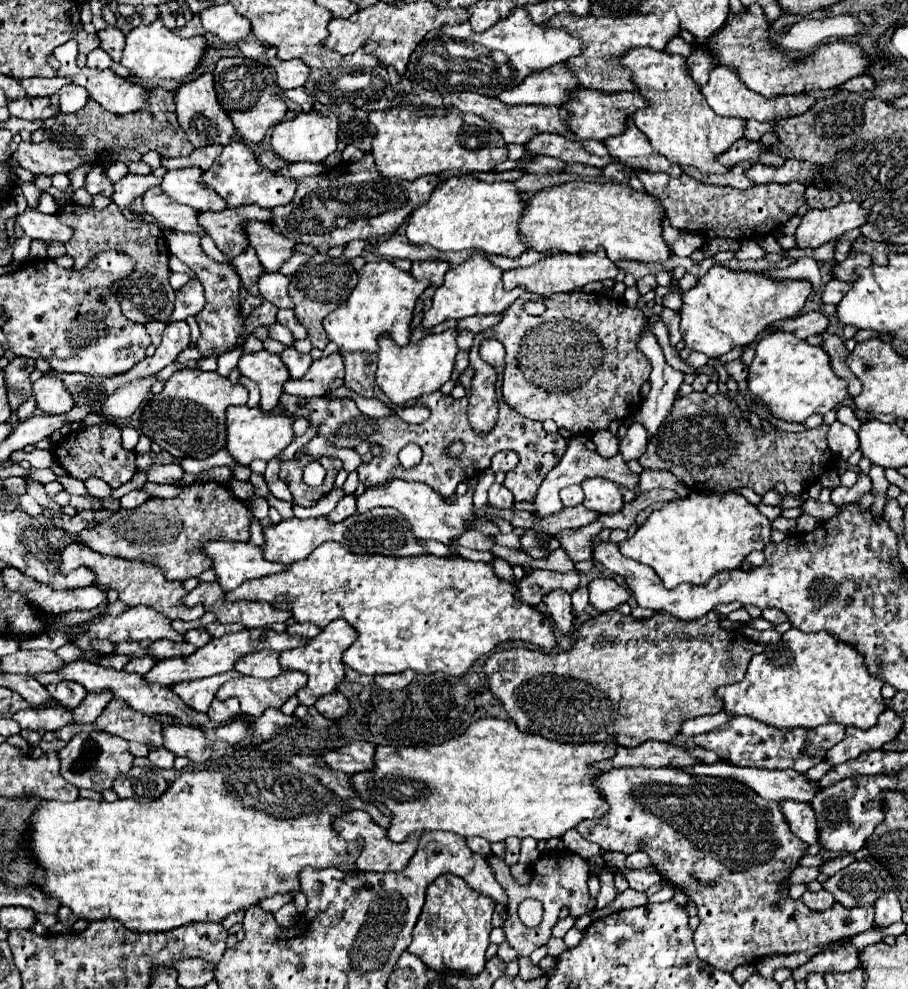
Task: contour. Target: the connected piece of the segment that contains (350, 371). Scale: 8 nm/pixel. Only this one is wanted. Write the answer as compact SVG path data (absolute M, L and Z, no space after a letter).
M345 354L345 386L353 392L367 396L367 398L379 398L383 404L389 406L389 400L385 400L385 394L375 384L375 370L377 370L377 356L375 354Z

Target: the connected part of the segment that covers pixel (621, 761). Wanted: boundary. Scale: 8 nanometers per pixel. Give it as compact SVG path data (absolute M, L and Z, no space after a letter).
M645 742L635 748L619 746L613 758L595 763L593 766L607 772L613 768L638 766L683 768L683 766L693 766L697 762L701 760L691 756L683 746L673 746L667 742Z

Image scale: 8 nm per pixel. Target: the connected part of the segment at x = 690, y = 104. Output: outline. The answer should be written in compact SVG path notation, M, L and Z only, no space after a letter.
M637 48L627 52L623 66L629 66L633 72L633 82L639 84L639 94L649 100L649 106L635 112L631 120L649 138L651 146L671 164L695 166L705 174L725 174L729 168L723 166L717 156L727 152L739 138L743 138L747 120L721 118L709 108L701 88L687 72L685 56L667 54L653 48Z

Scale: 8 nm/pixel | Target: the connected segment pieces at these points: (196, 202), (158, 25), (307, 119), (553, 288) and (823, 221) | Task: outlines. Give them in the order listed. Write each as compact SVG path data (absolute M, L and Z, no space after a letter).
M183 168L183 170L169 170L163 176L161 188L171 200L177 200L179 204L187 204L191 208L197 208L199 212L205 210L225 210L227 204L213 188L209 188L205 182L201 184L201 170L199 168Z
M157 18L151 26L137 26L135 30L131 30L127 34L121 64L127 66L129 70L133 70L135 80L161 80L161 78L179 80L179 78L193 74L199 68L207 48L209 48L209 44L207 44L205 36L181 38L173 30L165 28L161 18Z
M301 112L293 120L283 120L273 128L271 144L273 144L273 150L283 160L289 160L289 162L305 162L305 160L307 162L323 162L337 148L337 126L339 126L337 116L321 116L321 114Z
M597 248L595 252L577 252L577 254L567 254L567 252L553 252L547 254L543 260L529 268L521 268L521 278L519 284L525 284L529 292L537 292L541 296L551 296L555 292L569 292L575 288L583 288L589 282L603 282L607 278L615 278L619 268L607 258L605 248Z
M841 202L833 208L811 208L795 232L799 248L819 248L821 244L839 238L843 232L859 228L867 222L869 210L859 202Z

